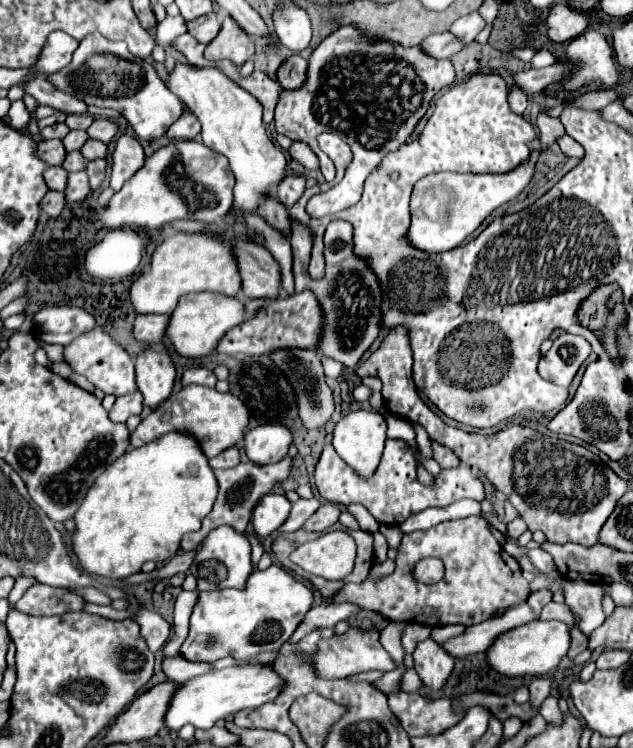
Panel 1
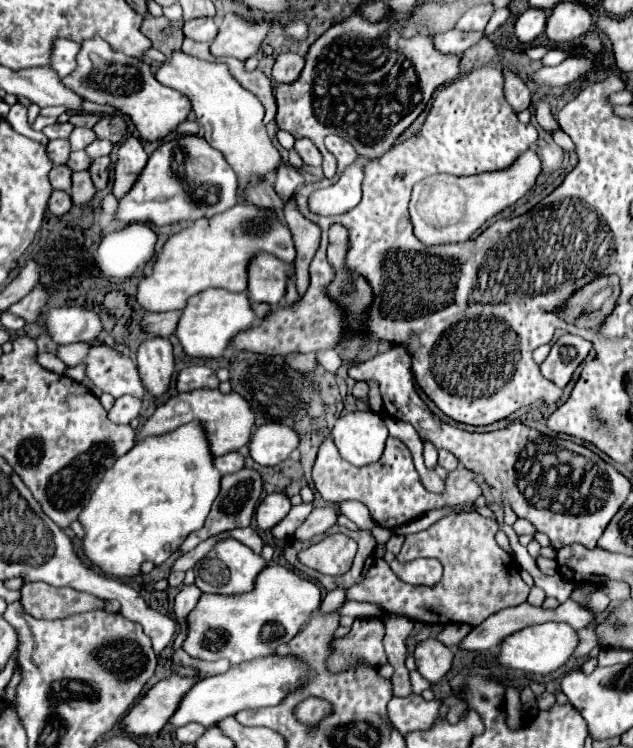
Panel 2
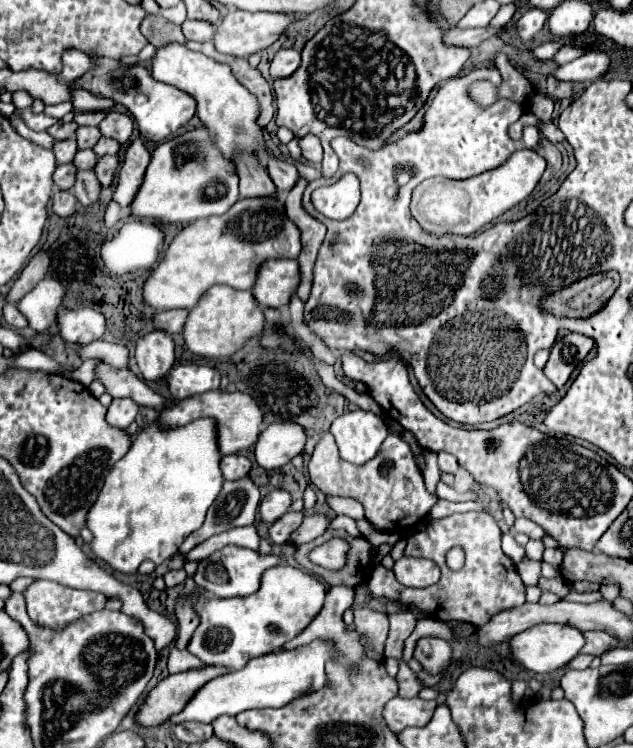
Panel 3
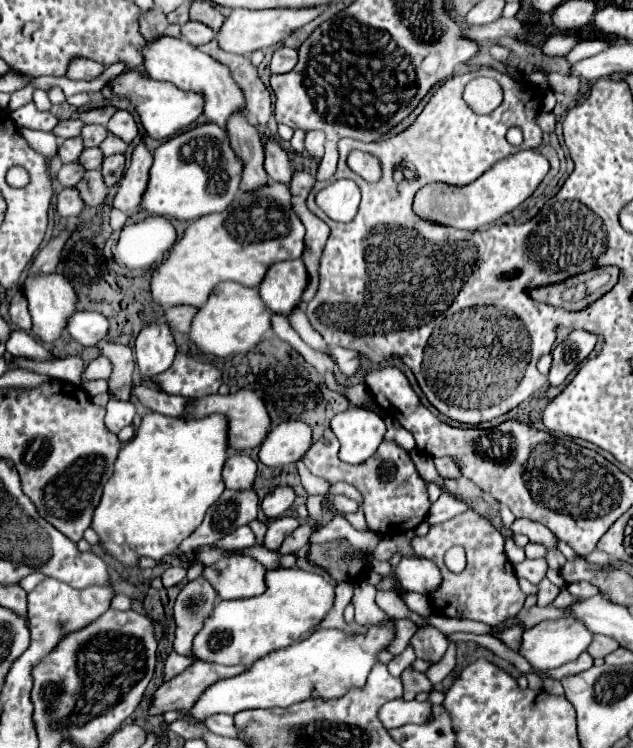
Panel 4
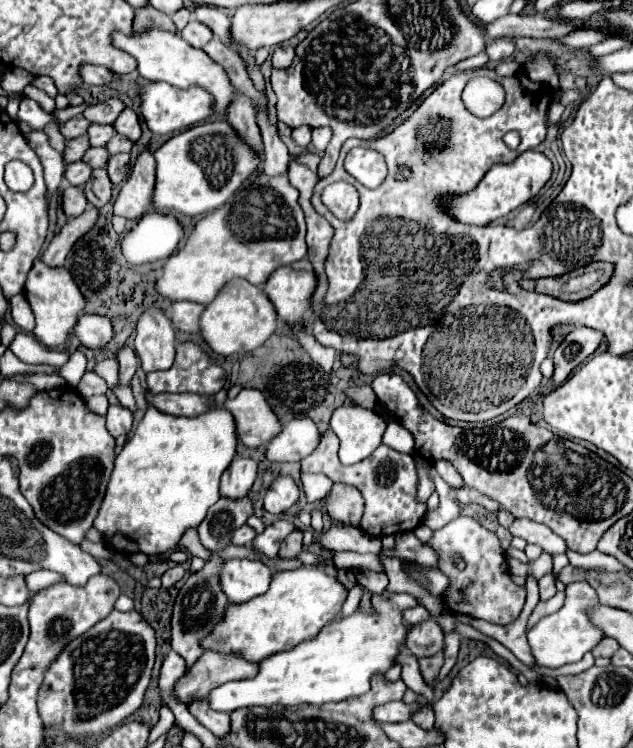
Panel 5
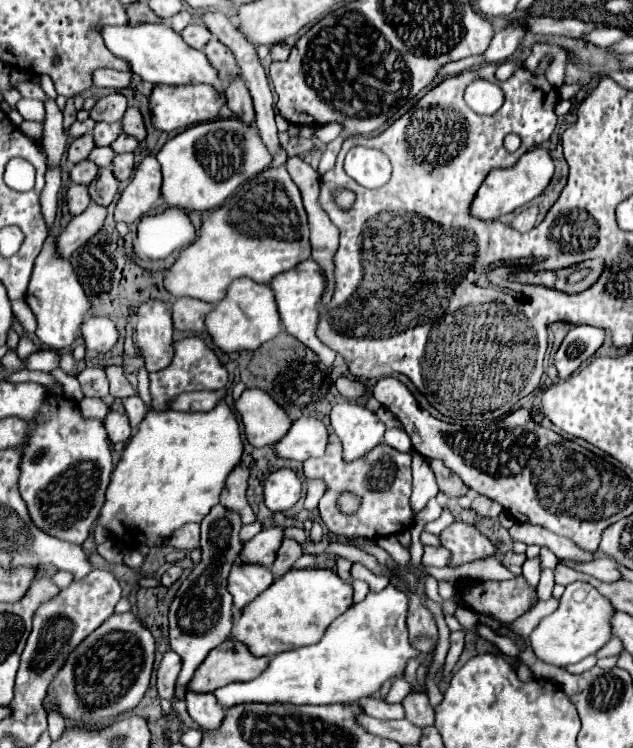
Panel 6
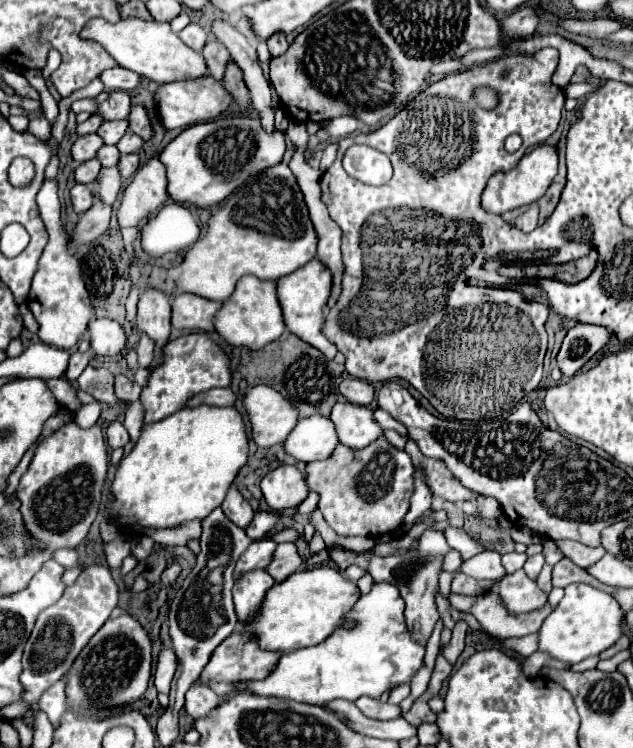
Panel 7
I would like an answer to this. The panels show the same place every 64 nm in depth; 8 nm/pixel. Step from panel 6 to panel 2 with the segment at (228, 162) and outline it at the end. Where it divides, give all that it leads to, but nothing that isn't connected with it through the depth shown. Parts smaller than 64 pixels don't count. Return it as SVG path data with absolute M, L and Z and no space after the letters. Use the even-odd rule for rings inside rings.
M180 136L162 144L148 158L148 164L140 172L132 190L118 200L116 220L124 224L152 224L166 226L176 222L194 222L198 218L212 218L238 204L236 174L224 156L210 148L200 136ZM184 166L184 176L182 176Z

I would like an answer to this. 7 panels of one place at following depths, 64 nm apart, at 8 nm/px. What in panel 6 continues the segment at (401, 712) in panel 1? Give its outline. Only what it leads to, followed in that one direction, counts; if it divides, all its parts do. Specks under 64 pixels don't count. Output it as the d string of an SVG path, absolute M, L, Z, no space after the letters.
M362 698L360 706L364 708L364 712L368 716L378 718L378 720L398 720L398 718L404 718L402 704L388 704L388 702L378 700L378 698Z

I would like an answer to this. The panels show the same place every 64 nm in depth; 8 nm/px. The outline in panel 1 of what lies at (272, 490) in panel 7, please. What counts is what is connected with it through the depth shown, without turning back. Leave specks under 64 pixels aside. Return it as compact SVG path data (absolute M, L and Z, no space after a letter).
M266 494L252 512L252 530L258 538L266 538L286 522L292 504L284 494Z

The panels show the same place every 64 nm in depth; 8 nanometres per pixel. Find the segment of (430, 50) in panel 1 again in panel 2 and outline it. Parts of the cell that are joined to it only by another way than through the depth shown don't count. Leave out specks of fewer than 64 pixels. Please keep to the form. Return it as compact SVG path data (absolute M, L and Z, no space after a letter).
M448 30L448 32L442 32L442 34L434 36L434 48L442 54L460 54L460 52L468 50L470 46L474 46L480 38L484 38L482 32L464 34L464 32Z

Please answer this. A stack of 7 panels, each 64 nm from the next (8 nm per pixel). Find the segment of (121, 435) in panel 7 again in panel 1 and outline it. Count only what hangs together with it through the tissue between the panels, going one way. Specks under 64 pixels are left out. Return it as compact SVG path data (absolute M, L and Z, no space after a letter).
M138 390L130 392L130 394L124 394L120 398L116 398L112 410L110 410L110 420L114 422L126 422L130 416L134 414L140 414L142 412L142 396Z

